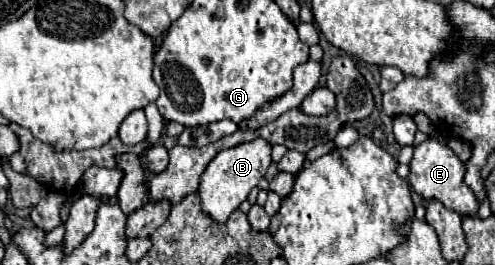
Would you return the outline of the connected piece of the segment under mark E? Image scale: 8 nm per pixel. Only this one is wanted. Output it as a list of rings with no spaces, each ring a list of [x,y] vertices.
[[[427,139],[421,145],[415,147],[413,159],[409,163],[409,185],[425,199],[437,199],[441,201],[447,209],[459,213],[461,217],[467,215],[477,215],[479,211],[479,201],[473,193],[471,187],[465,185],[463,177],[465,177],[465,163],[447,147],[441,145],[435,139]]]

